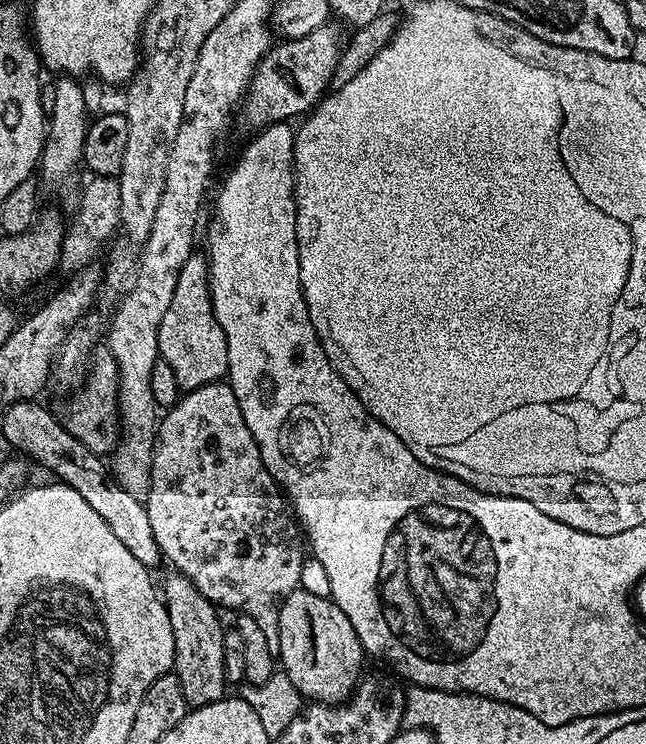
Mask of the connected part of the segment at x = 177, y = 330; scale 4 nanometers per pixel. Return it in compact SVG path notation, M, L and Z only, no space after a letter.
M193 254L178 274L170 310L158 326L159 359L165 360L174 372L180 390L201 388L223 381L228 374L228 335L212 312L212 285L208 262L203 255Z

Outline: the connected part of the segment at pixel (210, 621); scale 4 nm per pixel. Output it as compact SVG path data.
M171 574L162 584L164 608L168 611L170 626L174 634L174 671L178 682L182 682L182 694L189 709L210 706L225 699L224 688L229 687L224 673L224 634L225 625L220 625L221 613L217 605L204 597L201 585L190 578Z

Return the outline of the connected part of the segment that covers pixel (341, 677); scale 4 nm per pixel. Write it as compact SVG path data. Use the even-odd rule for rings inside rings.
M301 586L291 592L280 608L278 660L301 697L338 705L348 700L361 683L360 667L366 661L366 653L358 634L354 634L354 626L350 626L350 618L342 614L339 606L327 595L319 596L306 588Z

